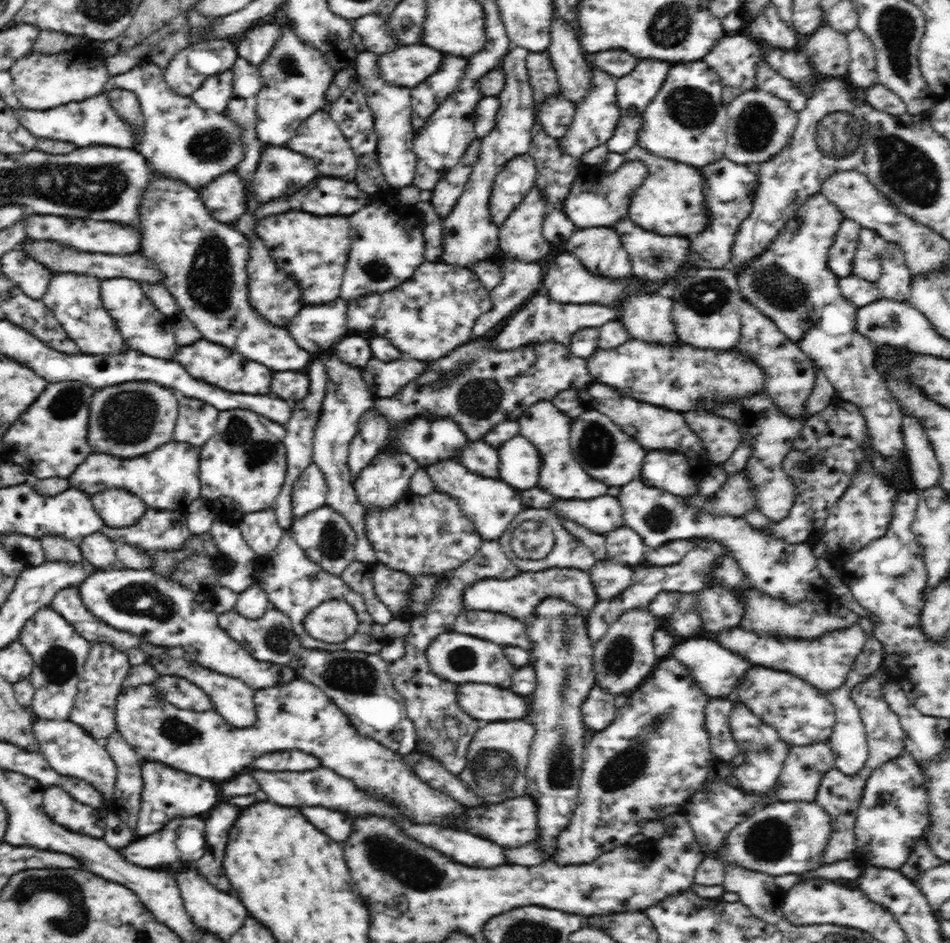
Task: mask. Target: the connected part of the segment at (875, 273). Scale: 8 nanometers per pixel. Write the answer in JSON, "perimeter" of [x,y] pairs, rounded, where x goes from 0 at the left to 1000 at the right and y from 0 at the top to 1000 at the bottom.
{"perimeter":[[[907,241],[898,278],[898,291],[921,300],[928,291],[928,273],[933,270],[935,256],[924,246]]]}

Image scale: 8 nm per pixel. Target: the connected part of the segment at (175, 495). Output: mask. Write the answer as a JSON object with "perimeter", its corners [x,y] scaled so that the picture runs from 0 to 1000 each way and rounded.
{"perimeter":[[[180,468],[142,486],[128,487],[116,481],[97,481],[74,505],[73,513],[94,526],[117,516],[131,517],[144,525],[155,540],[189,543],[212,526],[211,479],[212,475],[199,470]]]}

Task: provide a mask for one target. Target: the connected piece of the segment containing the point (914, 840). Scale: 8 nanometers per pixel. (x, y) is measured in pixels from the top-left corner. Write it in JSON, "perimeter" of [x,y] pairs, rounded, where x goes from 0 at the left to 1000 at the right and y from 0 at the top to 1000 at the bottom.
{"perimeter":[[[949,800],[928,809],[914,824],[903,854],[899,880],[902,885],[902,901],[898,907],[904,915],[929,922],[946,922],[958,910],[959,899],[968,894],[973,880],[978,876],[978,843],[971,815],[960,801]]]}

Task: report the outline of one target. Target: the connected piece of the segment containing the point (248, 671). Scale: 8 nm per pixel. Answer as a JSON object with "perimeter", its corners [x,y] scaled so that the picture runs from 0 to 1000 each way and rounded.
{"perimeter":[[[121,603],[118,606],[97,607],[88,617],[82,620],[82,632],[86,641],[105,659],[117,666],[143,672],[151,680],[167,686],[193,687],[205,704],[213,705],[225,713],[254,720],[265,732],[293,727],[313,719],[309,709],[287,702],[276,702],[267,698],[251,680],[247,680],[233,664],[229,664],[229,650],[225,648],[224,638],[219,629],[204,628],[199,622],[178,613],[172,613],[159,604]]]}

